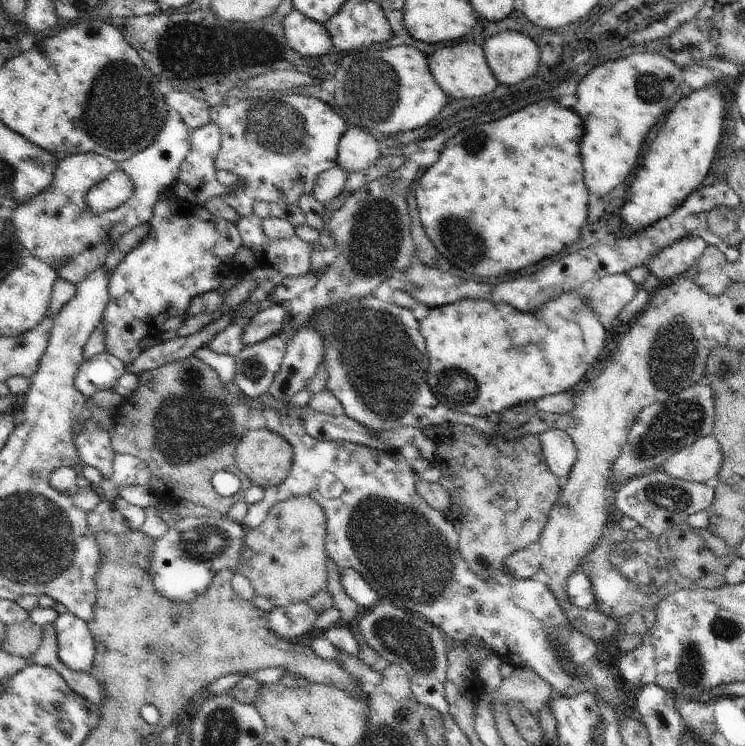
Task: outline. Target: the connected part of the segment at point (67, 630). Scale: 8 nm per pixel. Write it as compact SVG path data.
M72 612L60 614L54 622L58 658L76 672L89 672L94 661L96 642L87 622Z

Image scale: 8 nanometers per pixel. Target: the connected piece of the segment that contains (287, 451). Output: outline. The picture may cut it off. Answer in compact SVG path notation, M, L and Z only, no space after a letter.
M248 430L238 444L235 462L253 486L274 487L291 472L293 451L282 436L270 430Z

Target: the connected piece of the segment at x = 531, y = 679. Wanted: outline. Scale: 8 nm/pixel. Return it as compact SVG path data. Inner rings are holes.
M516 667L510 678L504 679L490 698L495 705L521 703L539 721L542 708L553 695L552 686L534 670Z

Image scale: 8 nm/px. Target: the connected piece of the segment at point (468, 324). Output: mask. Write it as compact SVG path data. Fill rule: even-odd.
M585 289L564 292L535 313L520 312L508 304L494 304L490 300L460 300L429 308L428 316L420 321L420 333L424 336L428 356L426 378L436 400L454 412L497 417L516 404L574 390L598 362L607 329L607 324L596 316L594 308L582 302L584 295Z

